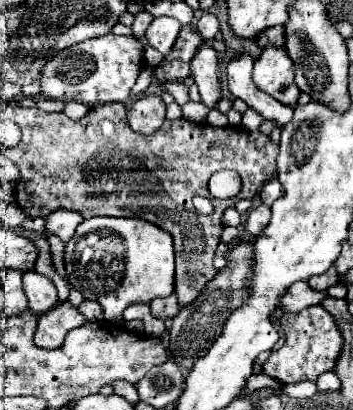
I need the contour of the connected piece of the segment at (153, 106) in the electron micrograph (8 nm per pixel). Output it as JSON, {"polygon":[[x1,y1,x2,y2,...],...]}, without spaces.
{"polygon":[[146,95,130,105,128,125,140,135,152,135,164,123,166,105,158,95]]}

